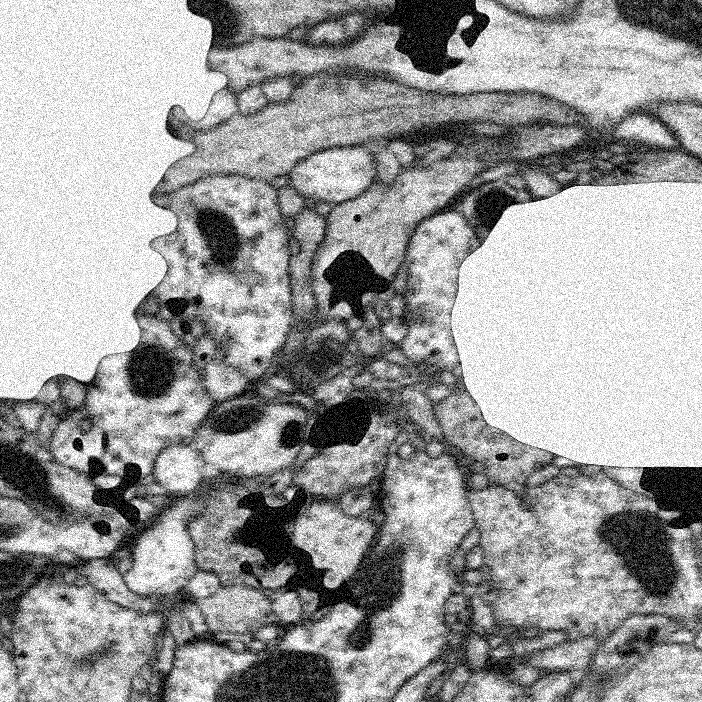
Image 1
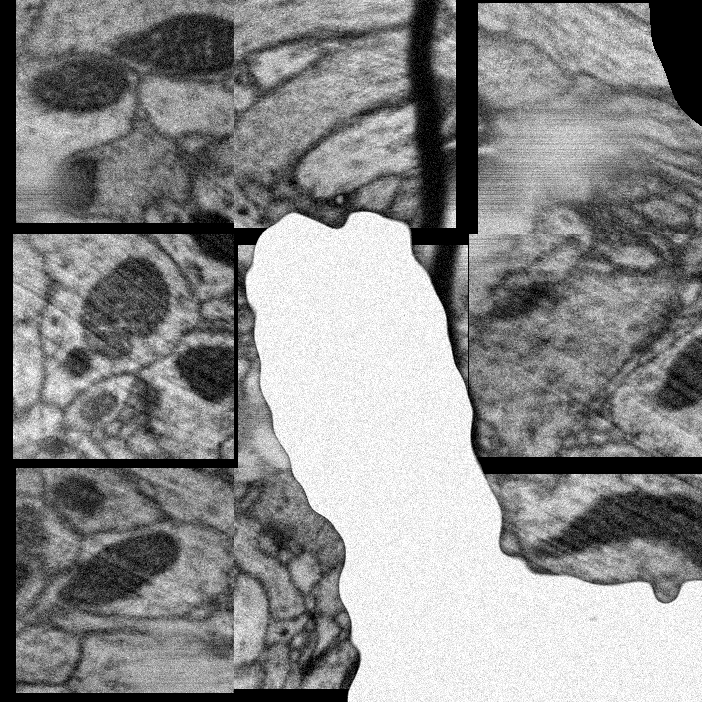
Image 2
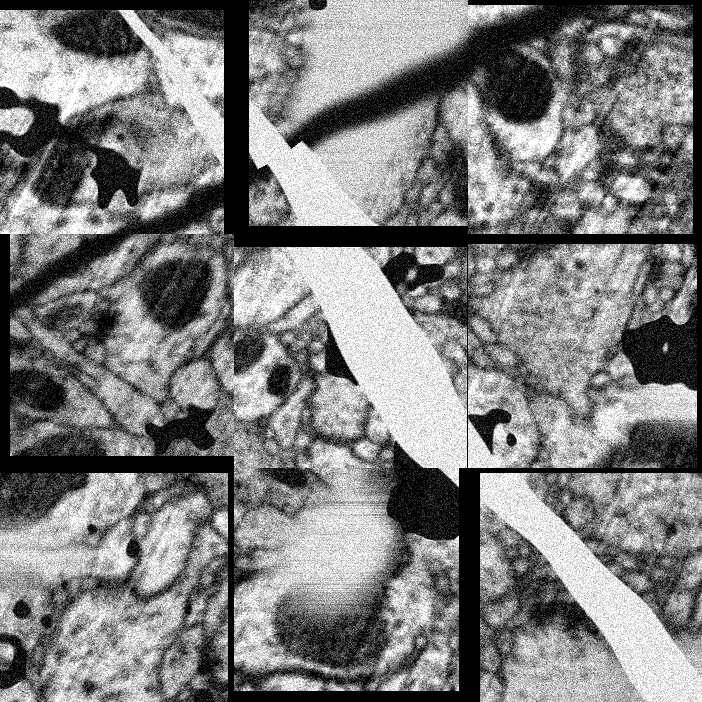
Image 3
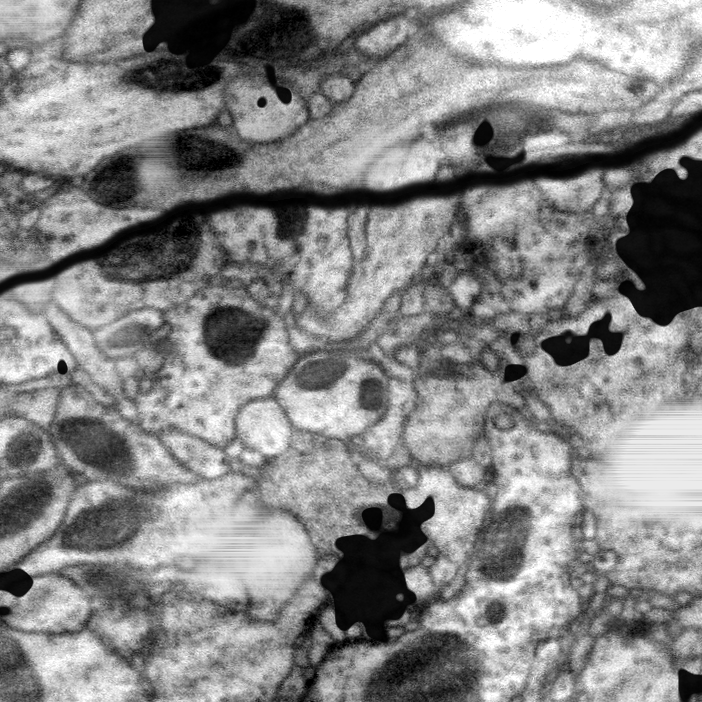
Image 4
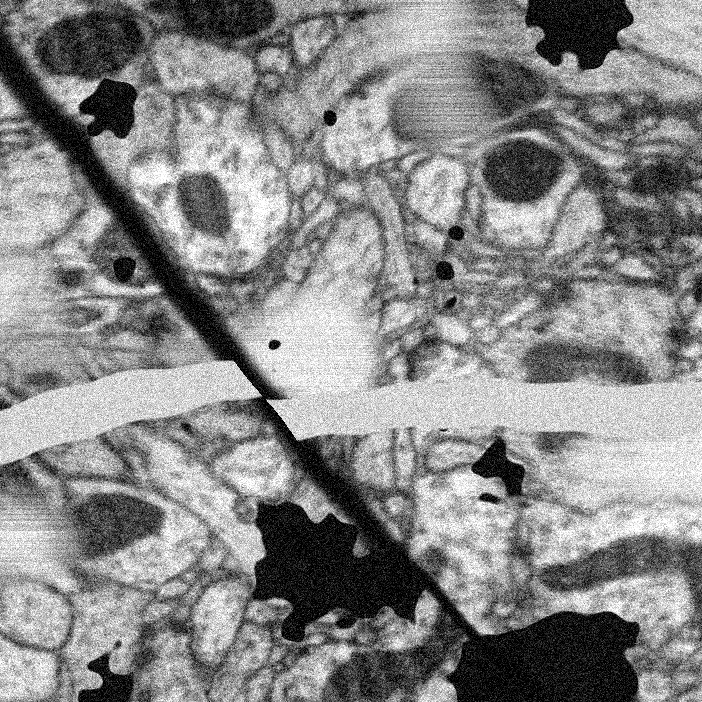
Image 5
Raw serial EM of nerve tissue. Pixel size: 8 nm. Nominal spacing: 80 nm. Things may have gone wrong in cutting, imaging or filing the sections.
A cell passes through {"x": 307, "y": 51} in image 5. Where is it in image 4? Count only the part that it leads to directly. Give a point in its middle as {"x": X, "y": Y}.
{"x": 382, "y": 39}

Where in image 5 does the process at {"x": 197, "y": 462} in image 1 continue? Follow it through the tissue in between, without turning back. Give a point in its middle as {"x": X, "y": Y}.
{"x": 254, "y": 469}

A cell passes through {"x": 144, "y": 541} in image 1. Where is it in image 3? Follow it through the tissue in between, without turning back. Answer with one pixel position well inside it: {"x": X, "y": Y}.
{"x": 163, "y": 552}

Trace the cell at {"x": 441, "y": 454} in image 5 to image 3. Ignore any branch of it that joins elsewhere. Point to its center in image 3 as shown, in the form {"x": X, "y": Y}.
{"x": 339, "y": 410}

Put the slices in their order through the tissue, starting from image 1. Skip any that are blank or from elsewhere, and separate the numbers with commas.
1, 4, 3, 2, 5

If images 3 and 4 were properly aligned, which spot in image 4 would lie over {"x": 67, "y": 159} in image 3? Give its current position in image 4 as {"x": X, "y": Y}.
{"x": 122, "y": 174}

